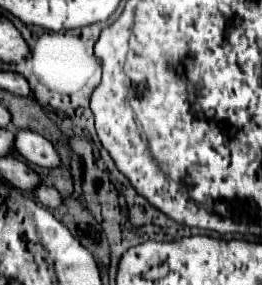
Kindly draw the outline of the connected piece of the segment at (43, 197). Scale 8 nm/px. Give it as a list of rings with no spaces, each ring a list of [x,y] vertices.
[[[41,184],[37,190],[35,190],[35,198],[45,204],[47,208],[59,208],[63,204],[63,198],[61,194],[55,190],[55,188],[49,188],[45,184]]]

